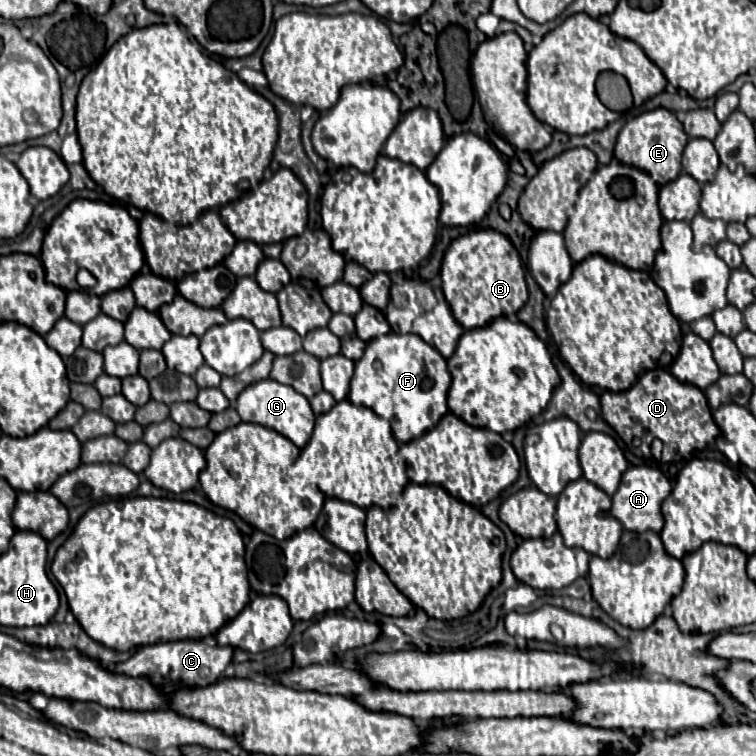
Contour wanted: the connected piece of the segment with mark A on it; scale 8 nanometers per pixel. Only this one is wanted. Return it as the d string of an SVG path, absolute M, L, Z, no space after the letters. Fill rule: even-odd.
M630 466L626 474L622 476L618 492L612 496L612 514L622 522L622 526L630 532L646 532L654 530L660 532L664 526L664 518L660 512L662 500L670 494L672 486L670 480L652 466Z

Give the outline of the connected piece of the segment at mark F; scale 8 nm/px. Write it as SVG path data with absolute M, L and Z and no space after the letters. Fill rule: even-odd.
M384 334L368 342L366 352L356 360L356 370L350 382L348 400L356 406L366 406L390 422L398 442L410 442L426 430L432 430L448 412L446 396L450 388L447 360L416 334Z

